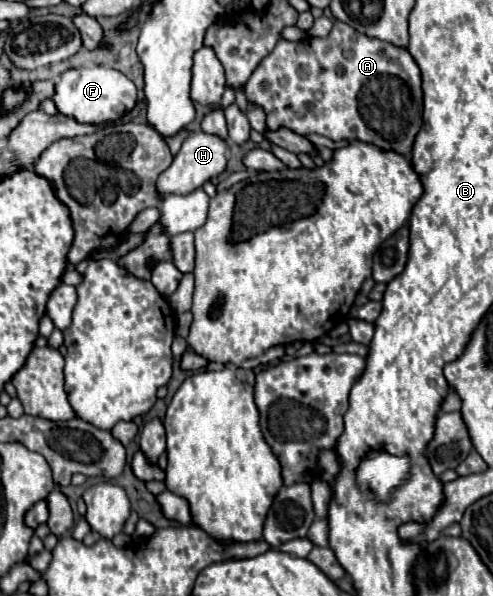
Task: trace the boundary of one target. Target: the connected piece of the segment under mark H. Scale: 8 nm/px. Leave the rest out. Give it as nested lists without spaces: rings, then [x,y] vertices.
[[[195,131],[191,133],[179,153],[175,155],[173,163],[169,165],[169,169],[165,169],[161,175],[159,175],[159,181],[157,181],[157,189],[159,189],[159,199],[165,199],[167,195],[187,195],[199,187],[203,187],[203,183],[207,183],[209,179],[217,177],[219,173],[225,171],[225,165],[227,165],[227,143],[223,139],[219,139],[217,135],[207,135],[203,131]]]

